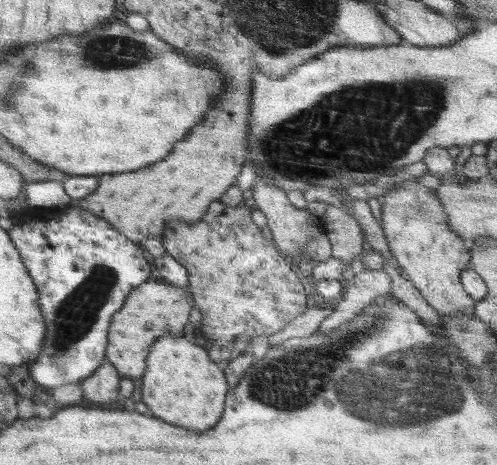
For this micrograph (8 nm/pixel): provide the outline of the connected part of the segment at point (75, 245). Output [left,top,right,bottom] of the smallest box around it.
[10,204,150,390]

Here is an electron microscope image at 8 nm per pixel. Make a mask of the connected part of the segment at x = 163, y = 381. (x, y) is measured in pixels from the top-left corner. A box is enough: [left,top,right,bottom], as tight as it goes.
[142,336,228,432]

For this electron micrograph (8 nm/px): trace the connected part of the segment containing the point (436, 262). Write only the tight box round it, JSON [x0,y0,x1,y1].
[382,179,476,316]

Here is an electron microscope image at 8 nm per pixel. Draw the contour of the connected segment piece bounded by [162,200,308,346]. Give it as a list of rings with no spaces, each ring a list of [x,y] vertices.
[[[219,200],[210,204],[205,215],[196,224],[171,220],[163,232],[165,252],[188,270],[190,292],[202,314],[202,334],[208,342],[230,346],[236,336],[272,336],[281,331],[291,320],[306,312],[306,292],[300,278],[290,270],[290,264],[278,254],[276,246],[266,242],[259,226],[252,222],[252,208],[226,206]]]

